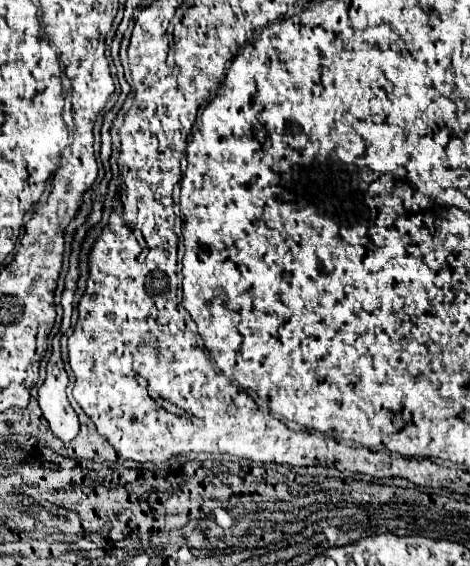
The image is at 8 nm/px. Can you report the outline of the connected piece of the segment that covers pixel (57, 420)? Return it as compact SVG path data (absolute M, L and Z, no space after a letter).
M56 336L52 346L52 356L46 368L46 380L38 390L38 402L44 418L50 424L50 430L62 442L70 442L78 434L78 414L66 398L68 374L62 362L60 340Z

